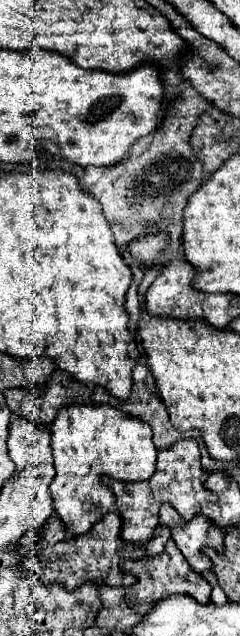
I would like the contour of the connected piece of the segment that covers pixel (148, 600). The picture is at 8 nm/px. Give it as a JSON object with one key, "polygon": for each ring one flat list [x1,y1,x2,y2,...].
{"polygon":[[173,540,167,542,167,546,165,546,165,550,161,554,149,556,149,558,143,558,143,560,135,560,129,572,137,578,137,582,127,588,125,600,127,600,127,604,129,604,129,608,133,612,139,612,143,616,147,612,151,612,155,602,161,600,163,596,189,594,191,598,195,598,201,604,207,604,209,598,211,598,211,584,201,574,195,574,195,570,187,564,185,556,177,548,177,544,173,544]]}

